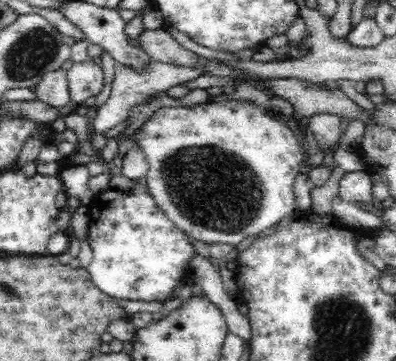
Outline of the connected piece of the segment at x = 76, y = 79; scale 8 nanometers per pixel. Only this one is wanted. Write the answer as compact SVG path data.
M93 61L74 63L67 71L67 83L71 102L75 107L84 104L84 99L98 95L102 87L102 69Z

